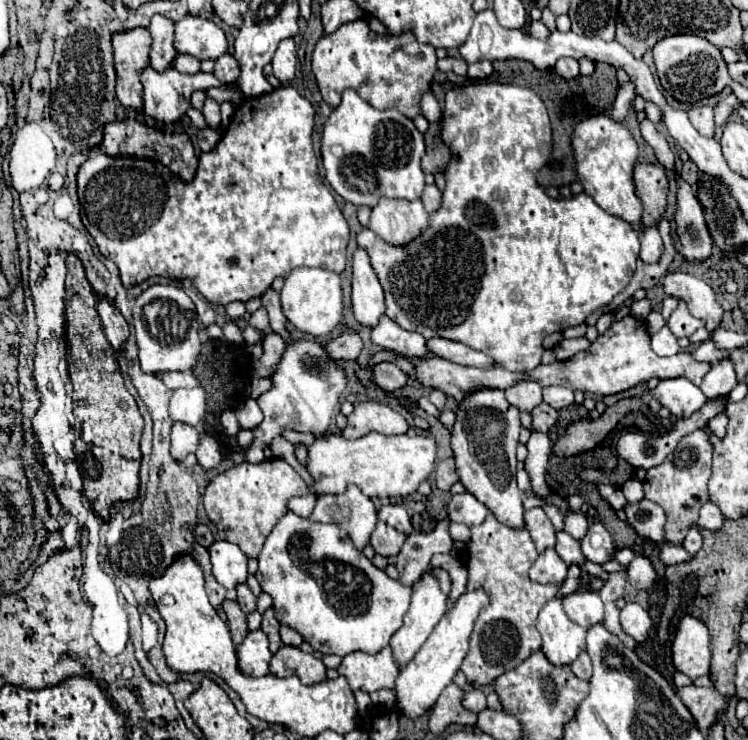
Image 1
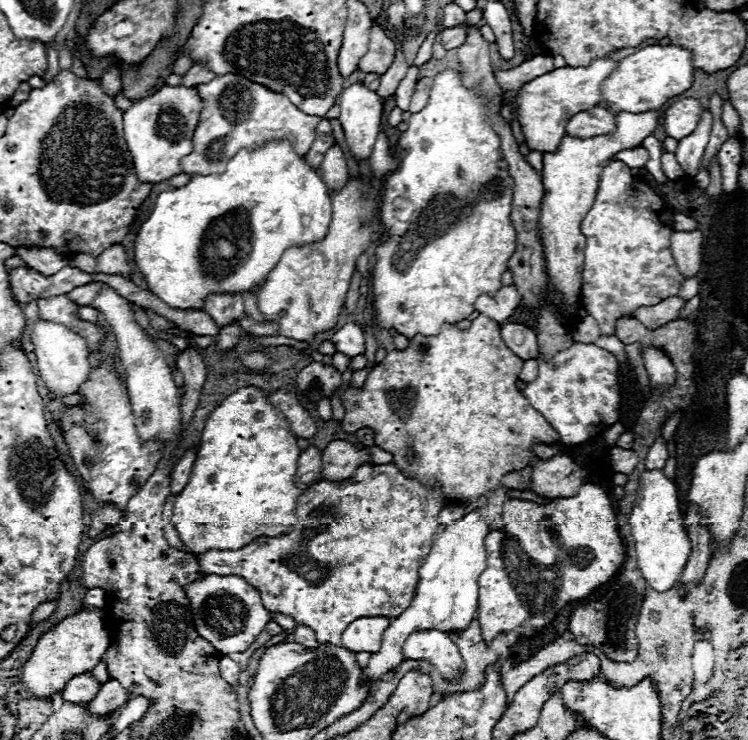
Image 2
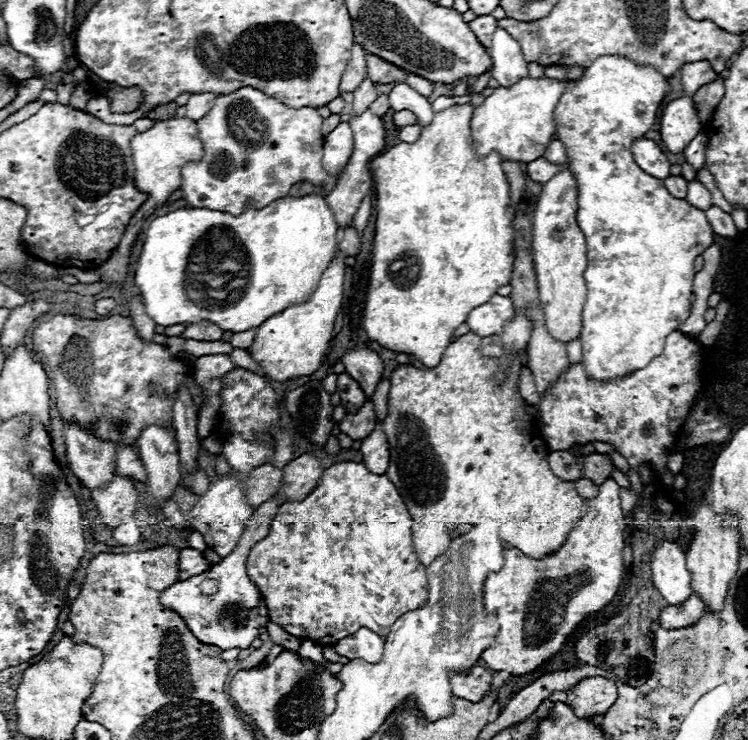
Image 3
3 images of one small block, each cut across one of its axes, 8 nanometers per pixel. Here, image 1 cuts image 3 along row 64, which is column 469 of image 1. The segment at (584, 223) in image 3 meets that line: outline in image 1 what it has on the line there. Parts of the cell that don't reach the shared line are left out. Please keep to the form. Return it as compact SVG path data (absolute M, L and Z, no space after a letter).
M484 588L464 592L454 606L442 616L442 620L436 624L424 646L416 652L416 656L402 668L398 682L396 682L396 698L398 698L398 708L402 714L416 718L422 716L440 696L440 692L452 684L456 672L460 670L462 660L468 654L468 640L474 628L474 622L484 606L488 606L490 596Z

